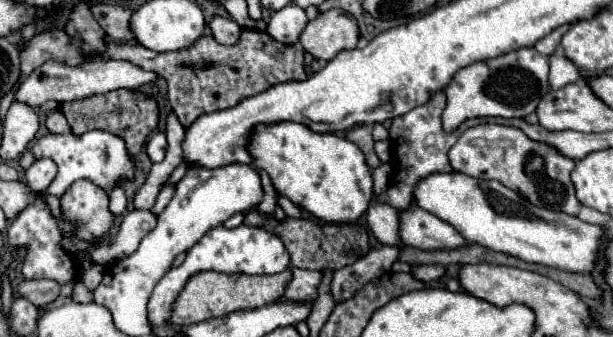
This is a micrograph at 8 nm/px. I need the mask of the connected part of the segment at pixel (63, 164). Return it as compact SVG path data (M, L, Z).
M94 129L94 131L84 133L84 135L74 135L74 133L52 135L50 133L50 135L46 135L46 137L42 137L34 143L32 153L38 159L40 157L50 157L58 165L58 177L48 187L48 193L56 195L56 197L60 197L68 189L68 185L74 183L76 179L90 179L92 183L100 185L106 191L120 185L122 179L128 179L128 181L134 179L132 155L128 153L128 147L126 147L124 139L110 133L110 131Z

